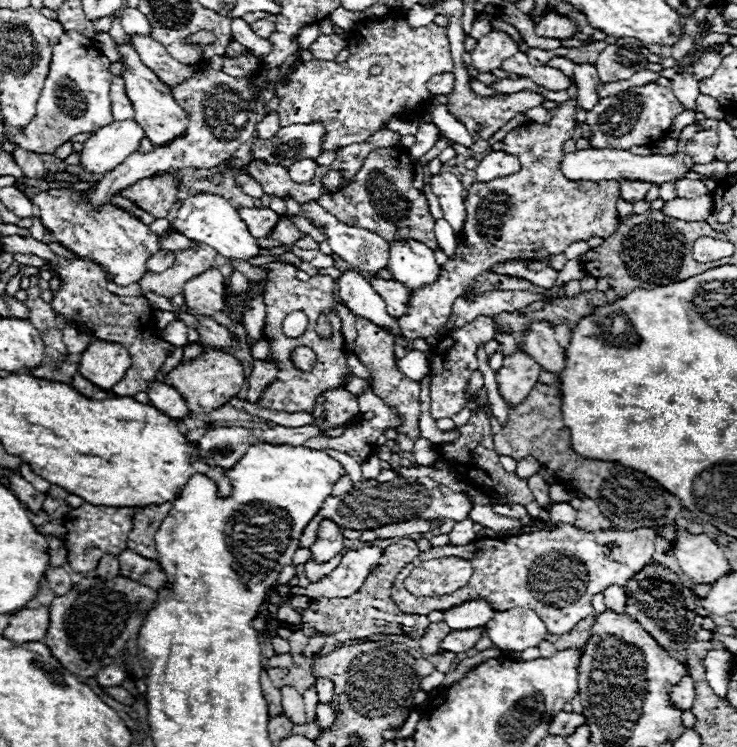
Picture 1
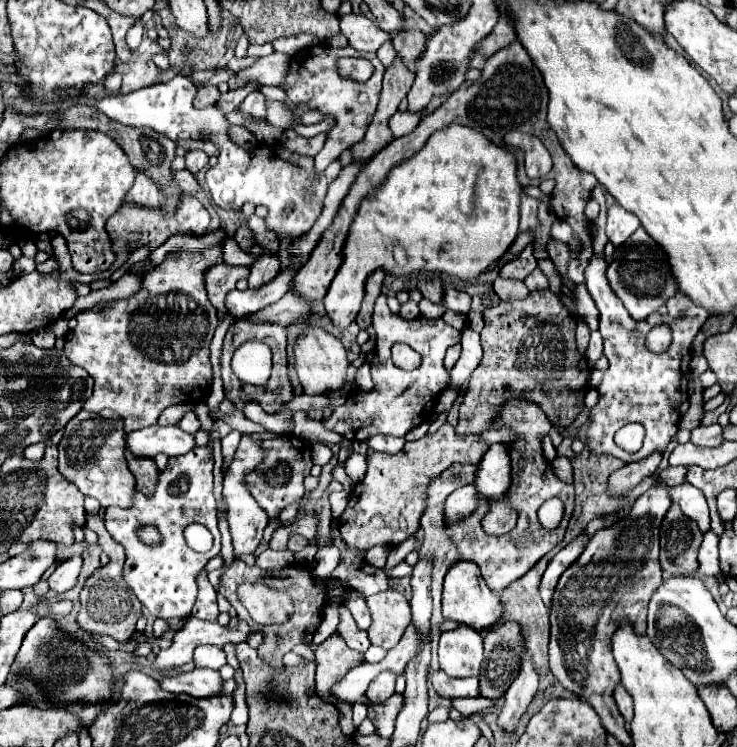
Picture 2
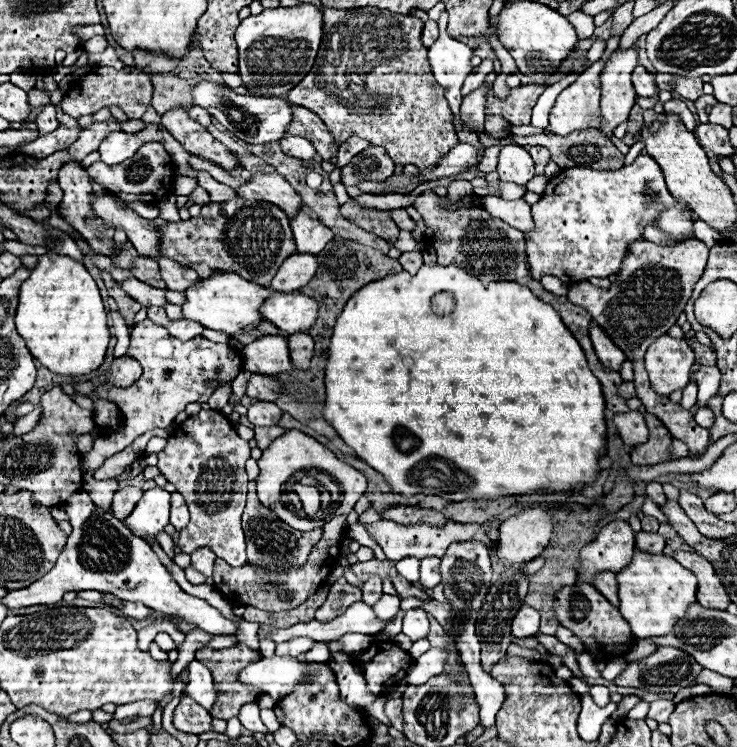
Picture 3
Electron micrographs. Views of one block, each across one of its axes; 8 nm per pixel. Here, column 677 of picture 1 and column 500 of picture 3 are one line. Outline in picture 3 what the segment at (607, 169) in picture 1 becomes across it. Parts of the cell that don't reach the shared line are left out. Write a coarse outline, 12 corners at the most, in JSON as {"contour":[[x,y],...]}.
{"contour":[[502,146],[496,172],[524,186],[534,160],[522,146]]}

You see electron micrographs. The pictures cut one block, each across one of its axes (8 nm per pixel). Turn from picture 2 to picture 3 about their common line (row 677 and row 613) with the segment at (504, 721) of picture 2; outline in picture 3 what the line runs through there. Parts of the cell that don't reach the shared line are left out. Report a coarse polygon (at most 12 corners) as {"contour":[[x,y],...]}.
{"contour":[[526,604],[512,622],[512,636],[538,632],[540,614]]}

